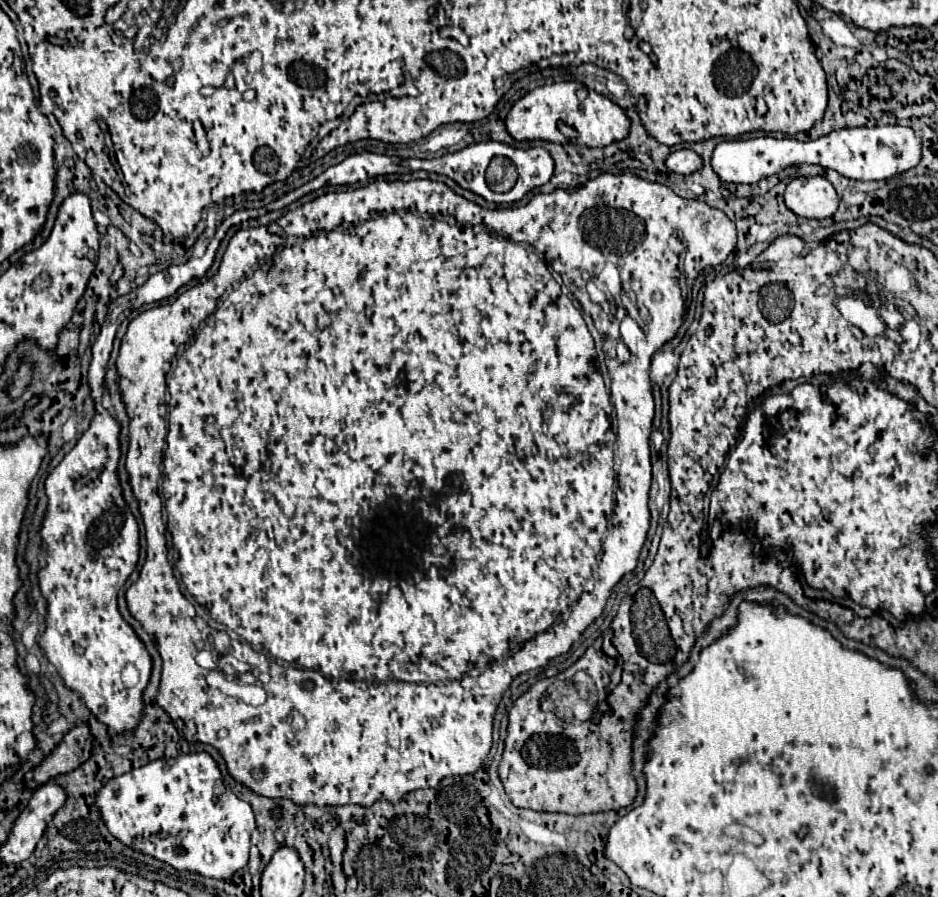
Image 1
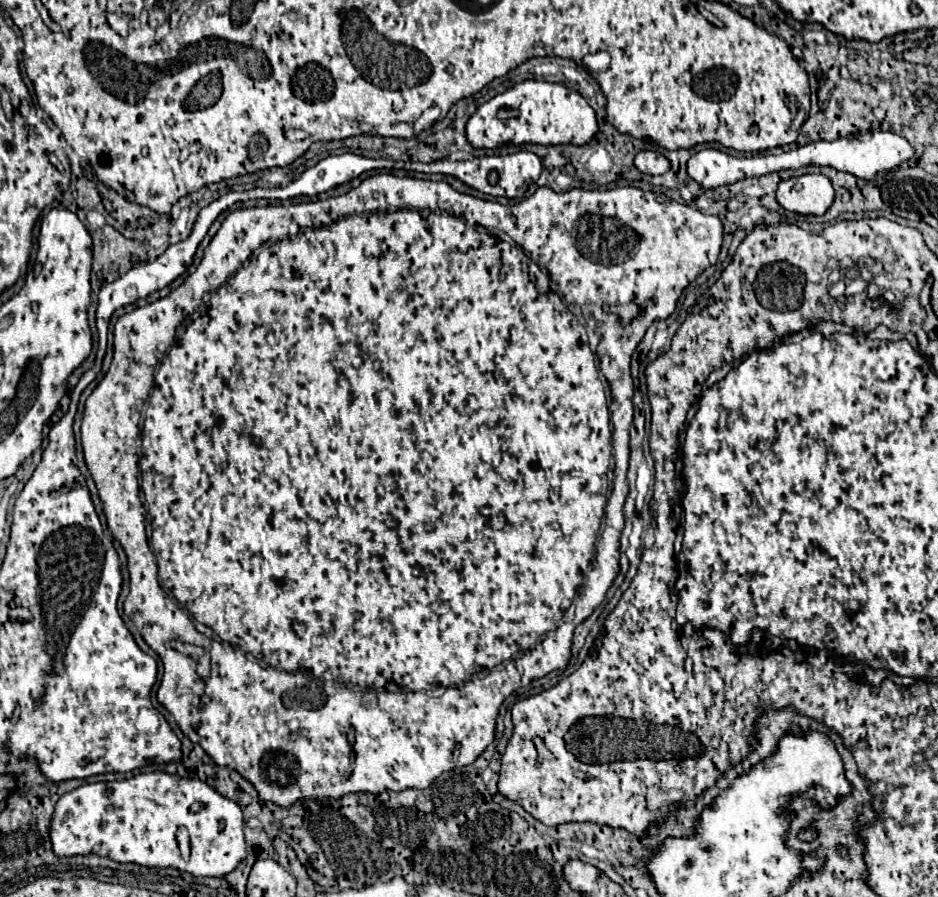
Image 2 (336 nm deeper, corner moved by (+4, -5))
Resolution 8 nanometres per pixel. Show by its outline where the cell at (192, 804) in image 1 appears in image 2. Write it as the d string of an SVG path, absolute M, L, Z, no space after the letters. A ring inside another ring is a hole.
M166 771L140 773L122 781L86 783L62 795L54 809L50 841L52 841L54 853L60 857L88 855L94 851L94 847L98 847L98 855L118 863L138 863L144 867L174 867L180 871L188 871L196 877L224 877L246 859L242 809L234 801L216 793L204 781L170 775ZM180 825L184 825L190 833L192 853L188 861L180 857L180 849L176 843L176 829Z

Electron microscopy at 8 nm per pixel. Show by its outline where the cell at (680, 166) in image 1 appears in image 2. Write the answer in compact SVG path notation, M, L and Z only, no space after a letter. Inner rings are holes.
M640 151L634 159L638 171L648 175L664 175L670 169L670 161L658 151Z

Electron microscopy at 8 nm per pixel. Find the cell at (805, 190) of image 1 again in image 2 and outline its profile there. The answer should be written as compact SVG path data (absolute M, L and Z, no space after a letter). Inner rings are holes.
M824 175L792 177L780 181L776 201L784 209L800 215L824 215L834 201L834 189Z

